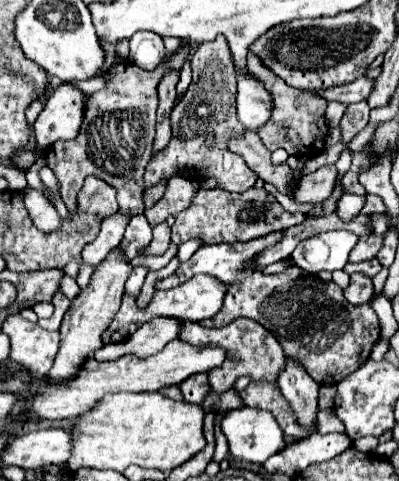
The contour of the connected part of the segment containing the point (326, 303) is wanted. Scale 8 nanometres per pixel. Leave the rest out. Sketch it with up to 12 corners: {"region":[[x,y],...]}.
{"region":[[296,264],[228,286],[200,324],[252,318],[318,384],[380,340],[370,304]]}

